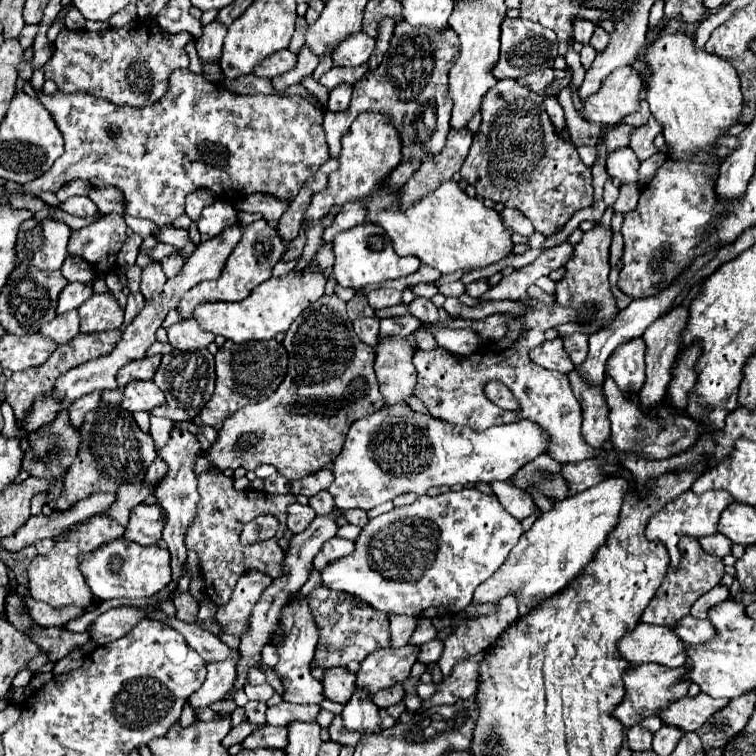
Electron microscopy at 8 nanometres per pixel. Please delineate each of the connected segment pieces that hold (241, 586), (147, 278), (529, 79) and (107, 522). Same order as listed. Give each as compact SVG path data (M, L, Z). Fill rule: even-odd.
M249 571L241 577L233 589L233 597L227 605L221 605L217 611L217 621L229 635L245 635L249 629L249 617L263 591L273 583L269 575L259 571Z
M153 263L153 265L147 265L143 269L143 275L141 275L141 293L145 299L153 299L155 293L161 293L163 291L163 285L167 283L167 277L165 273L161 271L161 265L159 263Z
M543 69L543 71L537 71L537 73L525 75L525 77L517 79L517 81L521 81L521 85L529 87L533 93L543 95L543 93L545 93L545 89L547 89L547 87L553 83L553 79L555 79L553 69Z
M97 515L81 525L77 525L77 529L63 541L63 543L55 543L55 549L49 553L49 555L37 555L29 569L27 569L27 575L29 575L29 593L35 601L45 601L49 603L53 609L61 609L61 607L67 607L67 605L73 605L73 607L79 607L83 611L87 611L89 607L93 607L95 603L95 597L85 581L85 575L81 573L81 561L79 557L81 555L89 555L93 553L95 549L99 549L101 545L121 537L125 533L125 527L117 525L117 521L105 517L105 515Z

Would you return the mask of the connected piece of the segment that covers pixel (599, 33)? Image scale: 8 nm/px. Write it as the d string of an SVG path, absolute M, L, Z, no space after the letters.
M597 27L593 37L591 37L591 45L593 45L595 51L601 53L601 49L605 49L609 45L609 33L603 27Z

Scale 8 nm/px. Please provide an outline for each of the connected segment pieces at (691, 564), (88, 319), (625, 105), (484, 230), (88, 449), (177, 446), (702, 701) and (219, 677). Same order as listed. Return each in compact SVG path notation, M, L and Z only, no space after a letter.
M681 541L681 553L685 553L685 557L681 559L681 569L677 573L673 573L673 569L669 569L669 575L665 577L661 589L649 603L649 609L645 609L645 613L641 615L643 623L667 625L667 627L677 625L683 617L689 615L691 605L703 593L707 593L709 589L713 589L715 585L721 583L721 579L725 575L725 565L723 565L721 557L713 557L713 555L705 553L703 547L699 545L699 541Z
M109 293L93 295L79 307L81 333L99 333L119 329L123 323L123 309Z
M635 67L617 69L601 93L583 101L585 119L591 123L621 123L623 117L639 109L639 95L645 85L645 79Z
M445 181L429 197L421 199L411 209L401 211L395 201L397 193L385 195L381 191L361 199L367 203L367 219L381 225L393 239L397 255L413 255L423 263L439 269L441 273L477 271L485 269L505 257L513 255L511 227L507 227L499 211L485 207L483 201L467 197L467 193L455 181Z
M101 403L99 409L85 415L81 425L81 449L75 457L69 473L63 481L63 493L59 497L59 505L51 505L53 511L67 511L77 501L87 499L91 493L115 493L123 483L139 485L149 469L149 465L157 459L157 449L153 445L151 435L145 435L133 415L121 405Z
M171 431L169 443L159 451L159 457L167 463L169 473L165 481L155 489L157 503L167 511L167 525L163 529L163 541L167 543L171 551L171 569L173 569L173 581L179 581L183 575L183 565L187 561L187 547L185 547L185 535L189 525L197 519L197 501L199 501L199 491L197 491L197 475L193 471L195 461L201 453L201 443L199 439L189 433L189 431Z
M699 693L695 697L687 695L669 705L669 709L665 709L665 713L661 713L659 717L663 719L663 723L677 725L685 731L697 731L715 711L723 709L729 701L731 699L713 699L707 693Z
M221 661L221 663L209 663L207 665L207 679L203 687L189 697L189 705L193 709L207 709L213 703L225 699L225 695L231 691L235 681L235 665L233 661Z

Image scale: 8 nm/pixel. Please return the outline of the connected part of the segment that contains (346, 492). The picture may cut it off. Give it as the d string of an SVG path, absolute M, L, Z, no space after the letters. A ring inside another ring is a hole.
M407 405L397 407L383 407L377 413L357 419L343 445L343 451L335 459L335 481L329 487L329 493L335 497L335 505L339 509L373 509L385 501L401 493L417 493L425 495L429 487L435 485L475 485L479 481L509 481L525 463L533 461L537 455L547 453L549 449L549 433L541 429L541 425L533 421L515 421L509 425L497 425L485 431L473 431L457 425L443 423L431 415L423 415L413 411Z

